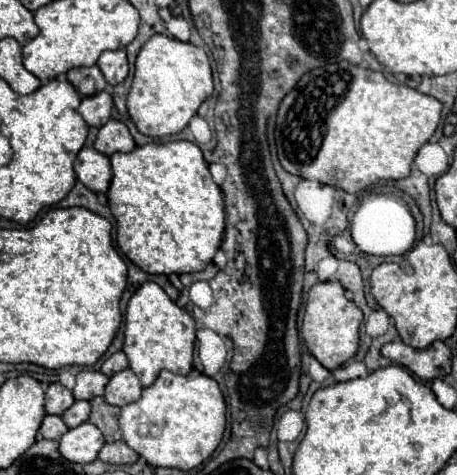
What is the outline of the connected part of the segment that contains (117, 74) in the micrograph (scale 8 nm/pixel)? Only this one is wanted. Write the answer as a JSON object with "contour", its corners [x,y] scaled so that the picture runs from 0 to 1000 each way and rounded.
{"contour":[[[269,103],[221,112],[221,120],[212,128],[212,141],[221,145],[221,154],[230,158],[230,166],[234,166],[239,179],[265,175],[278,162],[278,154],[282,154],[278,116],[274,116]]]}

